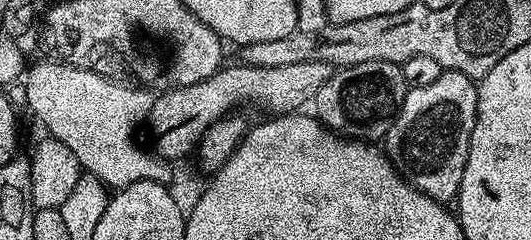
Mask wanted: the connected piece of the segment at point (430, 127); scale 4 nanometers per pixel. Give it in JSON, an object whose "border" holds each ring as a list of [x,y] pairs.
{"border":[[[448,69],[425,87],[407,88],[404,103],[390,122],[384,138],[386,156],[409,185],[433,201],[450,203],[458,196],[464,163],[468,163],[477,102],[475,78]]]}

